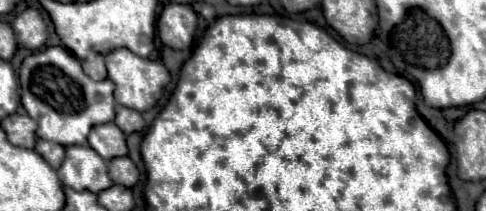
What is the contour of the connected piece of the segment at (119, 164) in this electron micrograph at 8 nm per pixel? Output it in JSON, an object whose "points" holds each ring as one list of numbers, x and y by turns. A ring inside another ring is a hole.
{"points":[[128,156,114,158,112,162,108,162,108,170,110,170,110,178,112,178,114,184,128,186,128,188,132,188,138,182,138,176,140,176,136,164]]}

